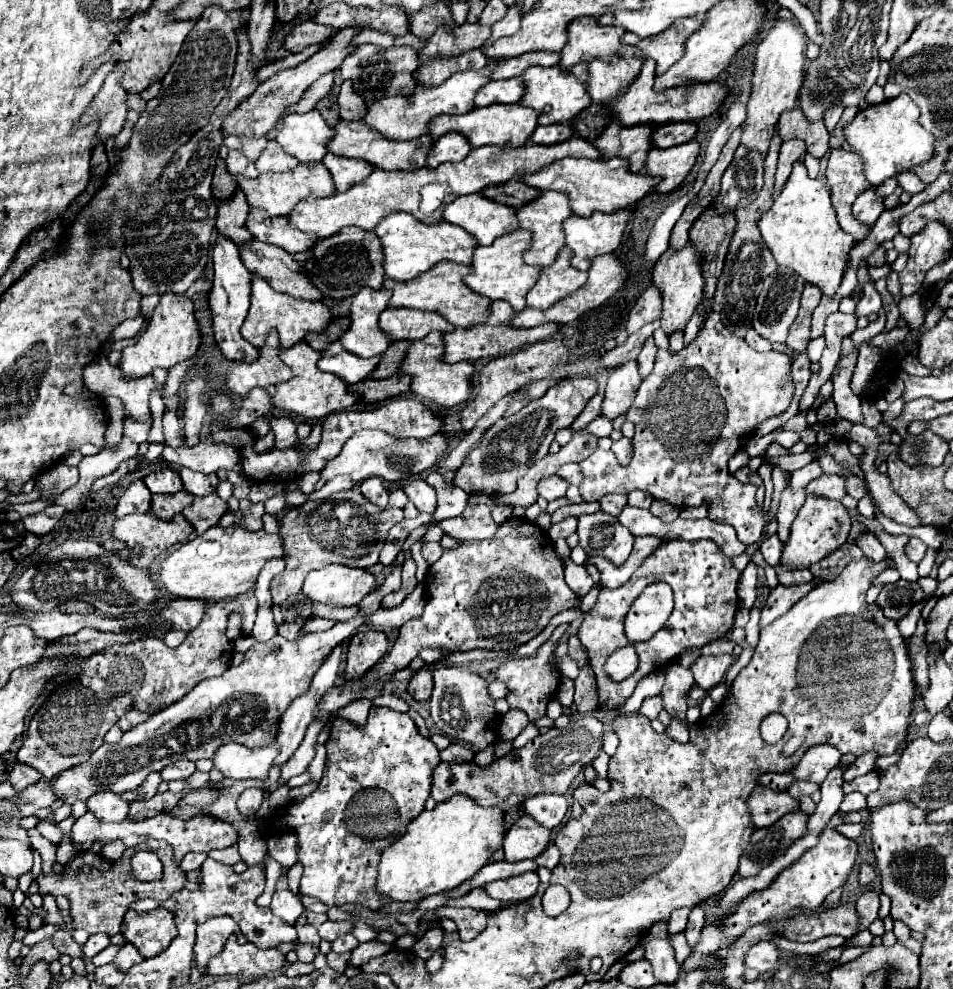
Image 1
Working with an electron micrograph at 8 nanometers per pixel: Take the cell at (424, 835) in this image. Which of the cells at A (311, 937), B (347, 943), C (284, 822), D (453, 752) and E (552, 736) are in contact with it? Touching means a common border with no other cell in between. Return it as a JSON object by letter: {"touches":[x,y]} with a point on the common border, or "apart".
{"A":"apart","B":"apart","C":{"touches":[380,859]},"D":"apart","E":{"touches":[472,799]}}

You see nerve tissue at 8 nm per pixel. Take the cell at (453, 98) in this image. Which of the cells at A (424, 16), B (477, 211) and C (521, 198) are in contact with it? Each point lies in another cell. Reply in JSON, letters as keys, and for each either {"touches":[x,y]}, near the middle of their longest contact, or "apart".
{"A":"apart","B":"apart","C":"apart"}

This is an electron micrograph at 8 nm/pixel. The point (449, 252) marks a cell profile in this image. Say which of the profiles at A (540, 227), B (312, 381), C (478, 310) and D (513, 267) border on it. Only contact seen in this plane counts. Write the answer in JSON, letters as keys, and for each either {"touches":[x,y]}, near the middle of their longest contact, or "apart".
{"A":"apart","B":"apart","C":{"touches":[427,270]},"D":{"touches":[472,255]}}

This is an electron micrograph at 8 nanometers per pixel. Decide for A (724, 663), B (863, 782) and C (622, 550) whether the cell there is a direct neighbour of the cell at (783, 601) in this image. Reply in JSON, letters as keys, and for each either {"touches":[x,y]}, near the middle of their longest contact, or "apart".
{"A":"apart","B":"apart","C":"apart"}

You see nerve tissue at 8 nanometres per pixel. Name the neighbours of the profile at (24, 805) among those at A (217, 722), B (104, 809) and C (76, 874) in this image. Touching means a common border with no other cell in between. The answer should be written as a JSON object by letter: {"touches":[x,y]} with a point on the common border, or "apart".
{"A":{"touches":[53,790]},"B":"apart","C":"apart"}

